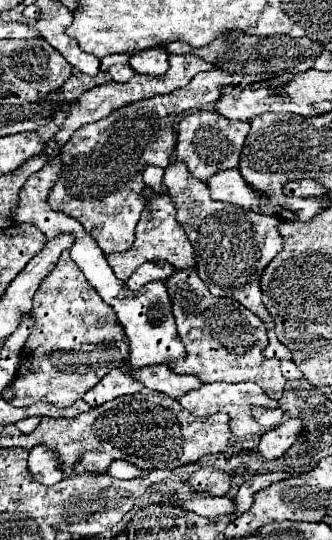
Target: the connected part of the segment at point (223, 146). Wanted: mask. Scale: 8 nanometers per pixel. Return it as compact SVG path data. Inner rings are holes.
M205 110L191 112L179 122L177 158L187 164L189 172L195 178L199 178L201 182L207 182L207 178L213 176L215 172L229 170L239 164L239 154L247 132L249 132L249 122L227 120L217 112L205 112Z

